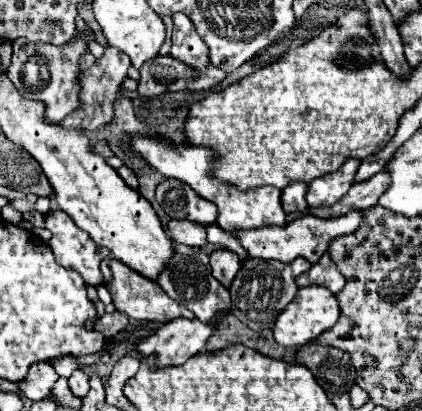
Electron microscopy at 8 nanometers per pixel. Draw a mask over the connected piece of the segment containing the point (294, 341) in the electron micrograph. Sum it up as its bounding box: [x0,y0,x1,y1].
[274,285,340,347]

